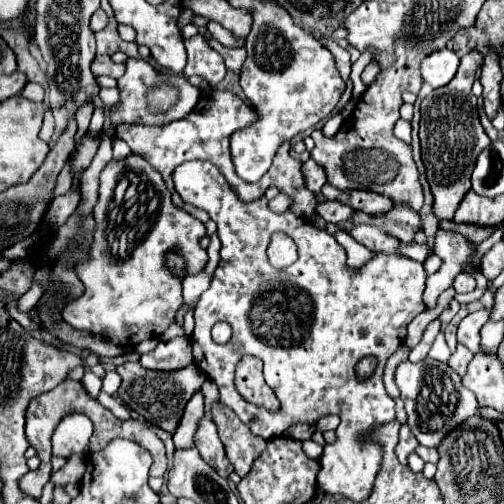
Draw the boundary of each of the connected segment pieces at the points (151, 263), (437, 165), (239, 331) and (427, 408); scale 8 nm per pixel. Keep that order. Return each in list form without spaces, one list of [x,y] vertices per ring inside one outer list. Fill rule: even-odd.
[[[131,154],[123,162],[109,162],[101,172],[99,200],[93,210],[93,218],[95,232],[91,250],[87,252],[87,258],[75,266],[75,272],[85,286],[85,292],[83,296],[65,306],[63,320],[77,330],[99,334],[121,348],[131,348],[143,340],[159,338],[169,328],[169,324],[175,322],[175,316],[183,306],[181,280],[171,276],[171,272],[163,268],[163,254],[169,248],[177,246],[181,256],[185,256],[187,260],[187,274],[201,272],[209,260],[207,252],[199,246],[199,238],[205,236],[203,222],[175,208],[159,172],[151,164],[147,164],[147,160],[135,154]]]
[[[477,52],[463,56],[451,84],[433,90],[421,102],[421,128],[419,128],[421,154],[433,194],[433,214],[439,220],[453,220],[457,206],[471,188],[469,178],[475,168],[475,160],[479,152],[491,142],[479,122],[477,98],[471,94],[475,70],[479,64],[481,64],[481,56]]]
[[[189,160],[179,168],[175,168],[173,184],[177,194],[187,204],[193,204],[209,212],[211,220],[217,224],[217,234],[221,238],[221,260],[215,270],[213,282],[209,290],[205,290],[199,296],[199,302],[193,310],[195,334],[191,334],[191,344],[199,344],[195,352],[197,354],[201,352],[201,358],[197,362],[203,364],[203,372],[213,382],[217,382],[221,392],[221,402],[227,408],[231,408],[241,418],[241,422],[249,426],[253,434],[265,440],[281,436],[289,426],[297,422],[315,424],[323,416],[337,414],[341,418],[337,440],[331,446],[325,446],[323,450],[317,482],[323,492],[343,494],[353,502],[363,502],[373,490],[373,482],[377,472],[381,470],[381,460],[383,460],[383,446],[371,438],[373,434],[371,430],[395,420],[395,402],[385,392],[383,368],[387,358],[403,344],[409,322],[417,316],[419,310],[425,308],[421,298],[425,290],[425,280],[427,280],[423,264],[405,256],[377,254],[359,272],[349,272],[345,266],[345,250],[341,244],[337,244],[337,240],[329,232],[317,230],[311,222],[299,220],[295,214],[271,212],[267,208],[265,198],[251,204],[243,204],[235,196],[235,192],[231,192],[227,180],[215,168],[215,164],[207,160]],[[275,232],[289,234],[296,243],[298,260],[291,268],[275,270],[267,260],[267,246],[269,246],[271,234]],[[221,320],[229,322],[233,328],[233,336],[229,344],[223,344],[223,346],[213,344],[211,340],[211,328]],[[245,354],[265,360],[267,386],[275,392],[275,396],[281,402],[279,412],[267,412],[265,408],[251,406],[239,396],[233,384],[233,376],[235,376],[237,362]],[[365,356],[375,356],[379,364],[375,374],[369,378],[369,382],[357,382],[355,364]]]
[[[431,358],[417,364],[409,360],[401,362],[395,372],[395,382],[401,390],[401,400],[405,402],[405,410],[409,416],[407,426],[421,446],[437,448],[451,430],[477,414],[479,404],[475,394],[463,386],[459,374],[445,362],[437,362]]]

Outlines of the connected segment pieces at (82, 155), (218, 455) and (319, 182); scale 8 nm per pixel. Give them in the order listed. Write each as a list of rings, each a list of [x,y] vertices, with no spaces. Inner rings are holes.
[[[83,136],[83,144],[77,148],[75,152],[75,158],[73,158],[73,172],[81,170],[81,168],[87,168],[97,152],[97,146],[99,146],[99,140],[93,140],[89,136]]]
[[[203,418],[199,422],[199,428],[197,428],[197,434],[195,434],[195,444],[201,452],[201,456],[211,464],[215,466],[215,470],[227,478],[231,472],[233,472],[233,466],[225,454],[225,448],[223,448],[223,442],[219,440],[219,434],[217,434],[217,426]]]
[[[307,160],[307,162],[303,162],[303,178],[305,178],[305,186],[311,190],[311,192],[319,192],[321,190],[321,186],[325,184],[325,172],[323,172],[323,168],[319,166],[319,164],[315,164],[315,160]]]

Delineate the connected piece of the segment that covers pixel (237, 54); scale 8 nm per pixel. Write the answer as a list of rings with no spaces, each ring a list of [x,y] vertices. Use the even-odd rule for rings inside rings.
[[[209,38],[207,42],[209,42],[209,46],[211,46],[215,52],[219,52],[219,54],[223,56],[225,66],[227,66],[229,70],[239,72],[241,64],[243,64],[243,60],[245,60],[245,48],[225,48],[223,44],[219,44],[219,42],[213,40],[213,38]]]

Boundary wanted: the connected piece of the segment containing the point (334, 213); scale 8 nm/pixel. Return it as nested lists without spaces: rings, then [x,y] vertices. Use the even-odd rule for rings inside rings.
[[[319,202],[319,204],[315,206],[315,214],[321,216],[325,222],[337,224],[337,222],[349,220],[349,218],[355,214],[355,210],[345,208],[345,206],[339,204],[339,202]]]

